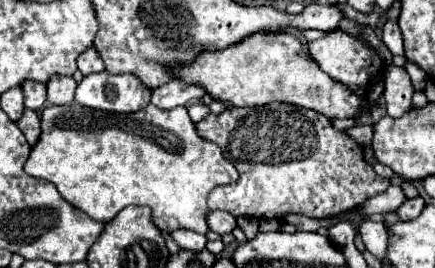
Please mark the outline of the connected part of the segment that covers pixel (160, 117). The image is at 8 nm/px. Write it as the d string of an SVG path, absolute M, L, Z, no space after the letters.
M70 103L44 107L40 111L40 121L42 133L38 143L32 147L24 171L36 179L54 183L62 199L100 223L108 223L118 211L128 205L144 205L152 211L152 223L166 233L172 233L176 229L192 229L206 235L208 193L216 185L238 181L238 171L230 161L222 157L220 149L212 145L212 141L202 141L198 137L186 107L158 109L156 105L148 105L142 111L120 115Z

